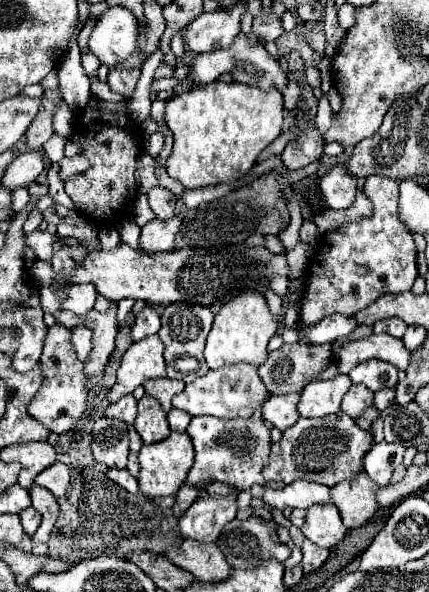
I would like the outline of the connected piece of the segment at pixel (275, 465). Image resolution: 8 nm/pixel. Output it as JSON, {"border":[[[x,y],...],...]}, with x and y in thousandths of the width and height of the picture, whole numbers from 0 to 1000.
{"border":[[[783,696],[755,706],[695,706],[685,720],[657,730],[653,747],[634,747],[625,780],[611,791],[611,807],[657,811],[676,818],[695,807],[713,807],[723,814],[783,821],[788,814],[830,804],[844,794],[844,774],[867,753],[867,733],[844,726],[825,706],[802,696]]]}

